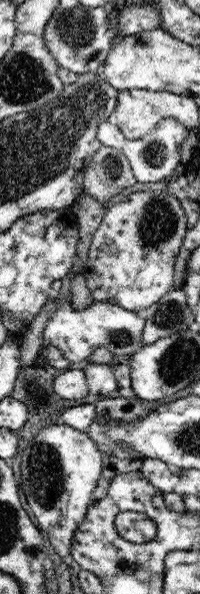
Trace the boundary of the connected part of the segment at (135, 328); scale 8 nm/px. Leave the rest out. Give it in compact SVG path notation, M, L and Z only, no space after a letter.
M70 297L49 318L43 330L44 346L40 350L39 358L34 362L37 368L45 368L47 361L43 359L43 350L47 346L55 346L71 362L71 367L83 366L89 356L103 346L116 358L126 359L143 348L142 334L145 328L145 319L137 312L125 310L118 304L94 301L85 310L73 310Z

